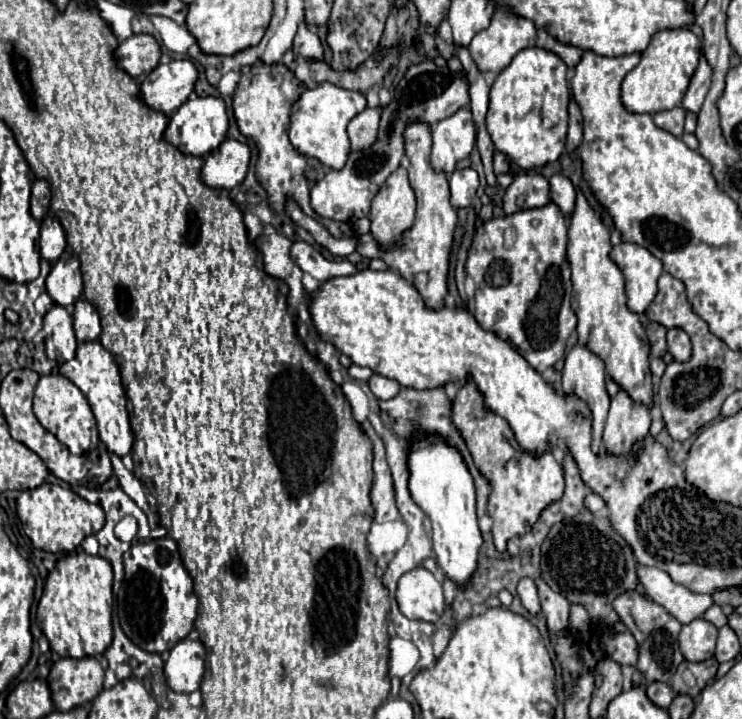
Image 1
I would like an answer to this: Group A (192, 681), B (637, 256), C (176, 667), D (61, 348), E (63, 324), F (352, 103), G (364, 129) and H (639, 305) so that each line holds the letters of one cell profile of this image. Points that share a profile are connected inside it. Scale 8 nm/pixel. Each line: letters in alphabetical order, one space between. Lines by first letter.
A C
B H
D E
F
G

